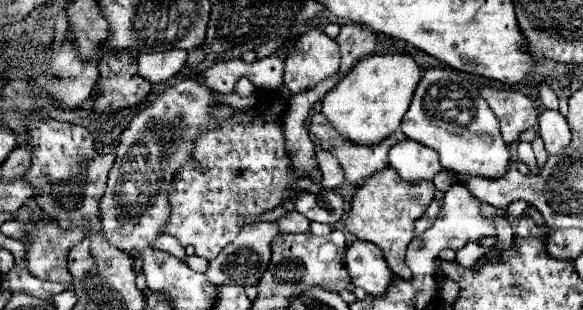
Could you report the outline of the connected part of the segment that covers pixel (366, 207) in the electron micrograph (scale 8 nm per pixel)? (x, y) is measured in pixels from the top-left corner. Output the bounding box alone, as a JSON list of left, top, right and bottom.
[345,167,435,279]

